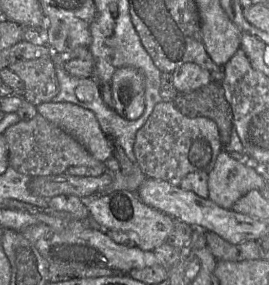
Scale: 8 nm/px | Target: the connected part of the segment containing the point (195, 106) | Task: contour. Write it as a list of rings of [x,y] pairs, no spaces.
[[[219,79],[189,92],[178,92],[173,100],[176,108],[188,117],[206,117],[213,120],[225,147],[230,141],[233,113]]]

